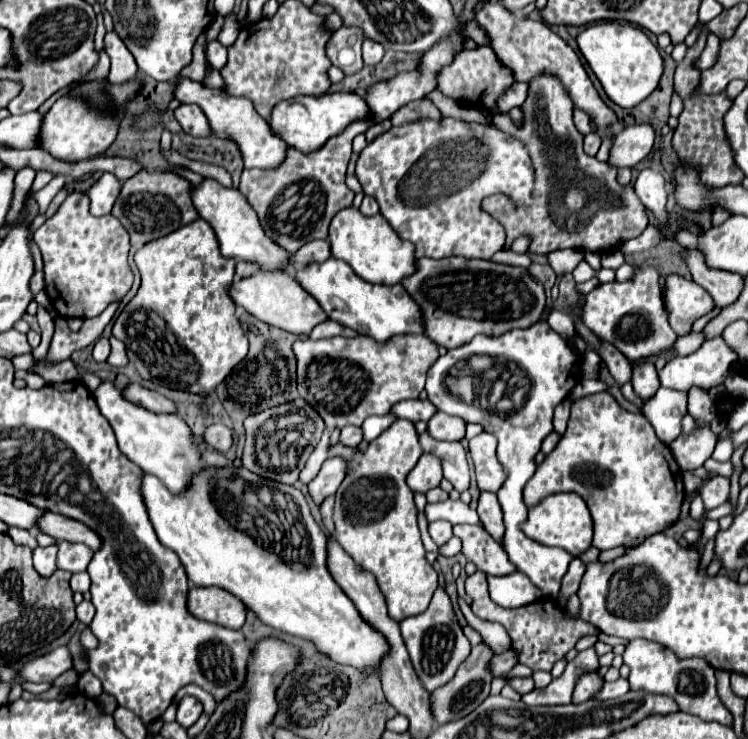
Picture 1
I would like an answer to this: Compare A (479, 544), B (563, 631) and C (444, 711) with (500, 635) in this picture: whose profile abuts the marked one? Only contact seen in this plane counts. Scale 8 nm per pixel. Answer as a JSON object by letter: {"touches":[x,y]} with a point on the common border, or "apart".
{"A":"apart","B":{"touches":[492,621]},"C":{"touches":[488,647]}}

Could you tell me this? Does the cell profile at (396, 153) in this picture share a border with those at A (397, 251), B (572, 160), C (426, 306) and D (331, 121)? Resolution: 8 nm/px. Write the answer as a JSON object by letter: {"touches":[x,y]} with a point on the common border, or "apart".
{"A":{"touches":[398,234]},"B":{"touches":[506,194]},"C":{"touches":[453,256]},"D":"apart"}

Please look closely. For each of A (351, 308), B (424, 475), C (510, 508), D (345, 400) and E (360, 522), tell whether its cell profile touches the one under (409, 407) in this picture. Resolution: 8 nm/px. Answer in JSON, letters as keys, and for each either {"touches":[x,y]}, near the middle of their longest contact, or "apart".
{"A":"apart","B":"apart","C":{"touches":[433,403]},"D":{"touches":[404,399]},"E":{"touches":[407,419]}}

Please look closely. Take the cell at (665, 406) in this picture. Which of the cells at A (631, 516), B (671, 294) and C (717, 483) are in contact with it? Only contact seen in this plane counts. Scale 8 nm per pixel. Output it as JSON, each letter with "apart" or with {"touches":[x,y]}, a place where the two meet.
{"A":{"touches":[653,430]},"B":"apart","C":"apart"}

